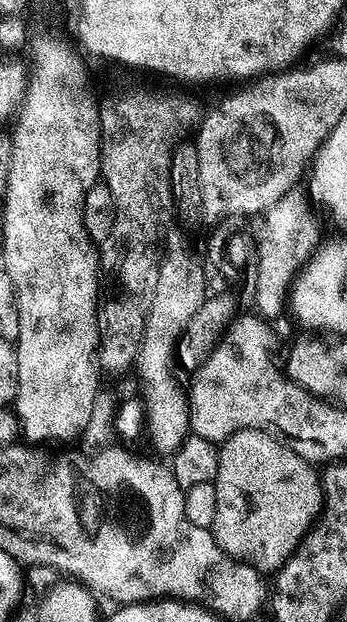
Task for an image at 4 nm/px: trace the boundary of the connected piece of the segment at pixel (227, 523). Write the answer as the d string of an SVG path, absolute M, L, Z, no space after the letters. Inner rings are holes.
M266 429L238 431L225 440L218 449L218 472L212 484L212 530L219 549L225 555L231 555L233 559L252 564L263 573L277 572L279 567L286 564L288 556L294 554L299 541L306 537L307 531L322 510L322 480L319 472L314 472L314 467L315 464L311 460Z

